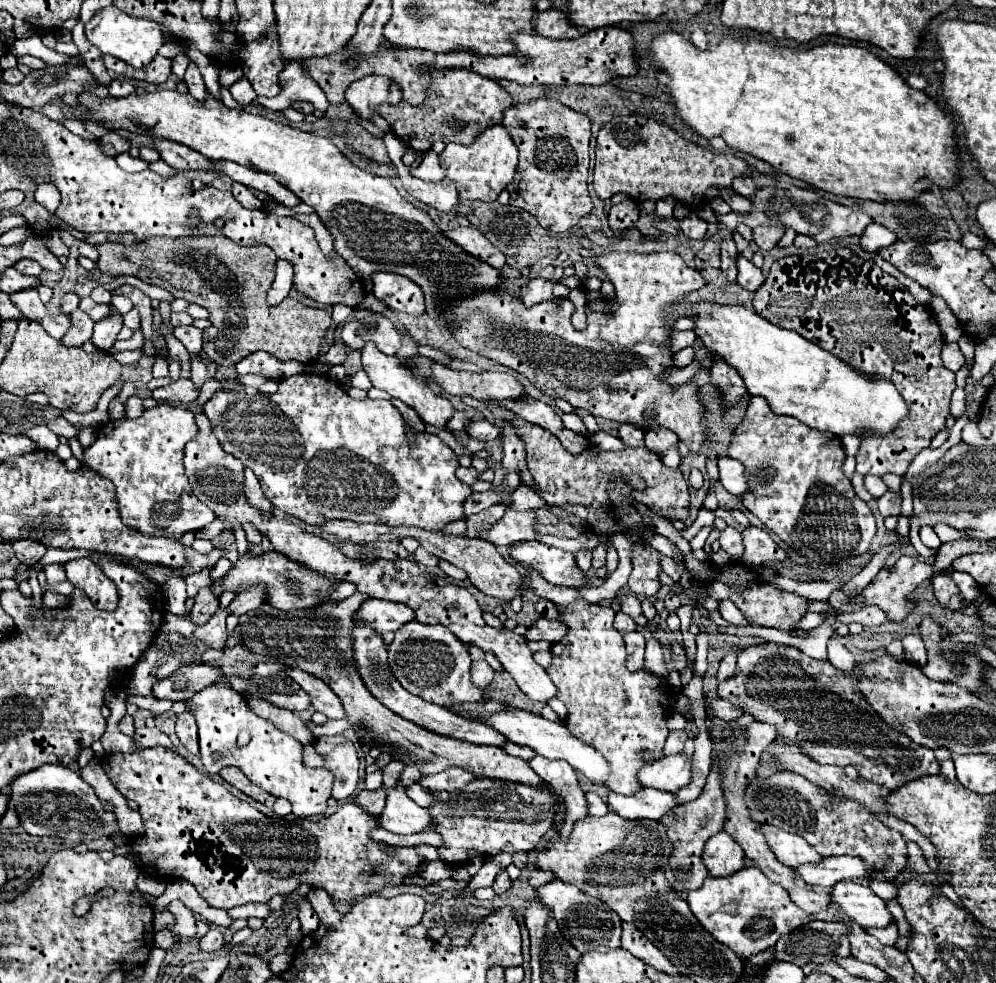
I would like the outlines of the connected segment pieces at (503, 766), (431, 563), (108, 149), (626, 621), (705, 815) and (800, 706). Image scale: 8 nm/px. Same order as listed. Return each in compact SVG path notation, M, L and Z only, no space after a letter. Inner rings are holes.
M357 591L353 597L339 603L323 601L311 607L309 611L299 609L299 611L289 611L289 613L283 613L265 603L239 617L243 643L253 653L259 653L263 657L273 657L275 661L287 667L295 667L323 679L341 699L343 709L345 709L345 719L349 719L349 723L353 725L353 731L359 743L369 745L369 747L379 747L381 753L387 753L391 755L391 759L403 761L405 765L435 763L435 767L419 767L421 775L439 773L449 767L461 767L475 773L477 777L491 777L491 779L527 783L531 787L537 787L537 785L545 787L545 781L529 767L527 761L507 755L501 747L473 745L473 743L443 737L431 731L423 731L423 727L417 727L415 723L395 715L369 693L369 689L365 687L357 671L353 639L351 639L353 637L351 617L365 599L367 595Z
M421 547L413 553L413 559L415 559L417 563L421 563L421 565L427 565L427 567L437 567L437 565L439 565L439 559L435 559L435 555L423 551Z
M109 131L107 135L103 135L99 139L99 147L105 155L111 155L111 157L117 157L121 153L127 153L131 149L131 143L127 139L123 139L119 133L115 131Z
M617 611L615 629L617 629L621 635L625 635L625 633L629 633L629 631L635 631L637 625L635 625L635 621L633 621L629 615L623 615L623 611Z
M713 761L711 773L703 787L703 793L695 801L677 805L667 815L663 815L663 819L659 819L667 827L667 837L673 843L673 851L671 851L665 875L667 875L667 881L671 883L671 889L677 893L699 889L703 885L705 877L709 875L709 871L703 867L701 853L703 853L703 845L707 843L707 839L713 837L715 833L719 833L725 823L725 799L723 799L723 789L719 785L721 785L719 783L719 765Z
M763 643L739 653L735 675L727 683L719 685L717 695L737 705L755 721L775 725L779 737L787 739L787 743L799 743L799 747L803 747L813 761L839 767L853 765L861 777L891 791L903 787L913 779L929 775L929 771L939 771L939 763L931 749L913 743L907 735L895 731L871 709L871 705L859 691L857 673L859 671L855 669L851 675L843 675L829 661L815 661L795 647Z

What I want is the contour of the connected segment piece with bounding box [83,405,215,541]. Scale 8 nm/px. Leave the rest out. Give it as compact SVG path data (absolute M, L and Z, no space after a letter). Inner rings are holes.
M157 405L149 411L143 411L143 415L137 419L125 417L107 423L97 431L97 435L99 437L95 439L95 443L89 449L85 449L83 463L115 483L119 515L127 527L143 535L163 535L179 541L187 531L203 529L211 521L215 521L215 513L207 505L203 505L189 489L187 475L183 471L183 447L187 441L195 439L197 435L195 415L189 409L173 407L173 405Z

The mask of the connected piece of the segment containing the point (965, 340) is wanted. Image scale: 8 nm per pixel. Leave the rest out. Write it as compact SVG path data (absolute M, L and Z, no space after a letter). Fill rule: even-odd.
M962 335L958 341L959 348L964 354L966 360L970 361L971 364L974 362L974 350L975 344L966 335Z

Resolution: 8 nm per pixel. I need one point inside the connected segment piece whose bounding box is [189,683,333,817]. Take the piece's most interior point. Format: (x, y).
(272, 760)

